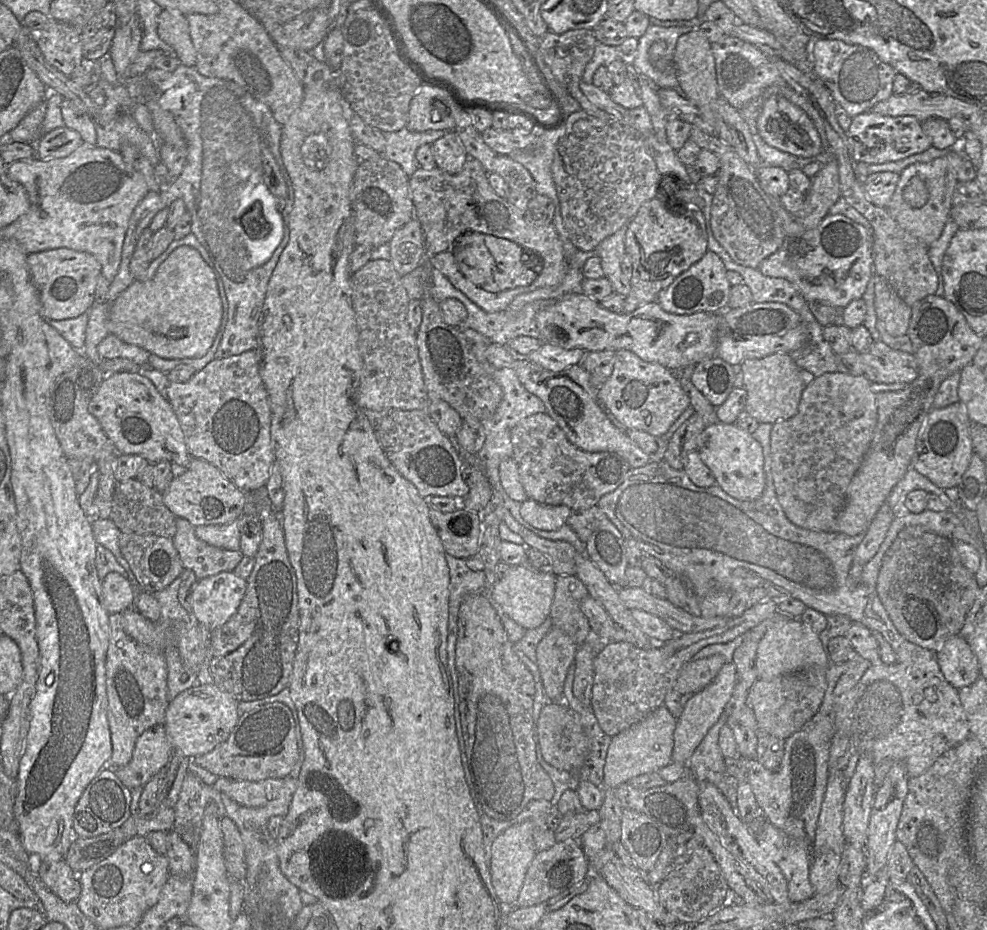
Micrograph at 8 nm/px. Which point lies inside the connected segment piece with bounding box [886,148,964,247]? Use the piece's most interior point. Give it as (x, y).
(926, 223)

